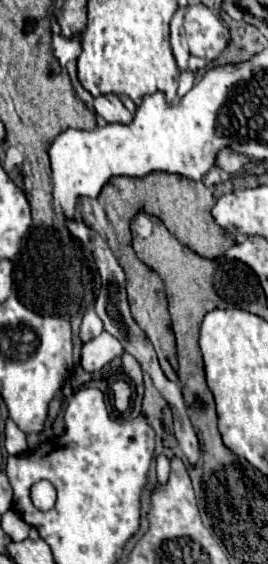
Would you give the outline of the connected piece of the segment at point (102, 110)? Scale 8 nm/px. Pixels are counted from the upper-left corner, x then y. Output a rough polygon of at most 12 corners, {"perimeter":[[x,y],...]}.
{"perimeter":[[116,94],[94,100],[96,114],[106,122],[128,124],[132,112],[124,108]]}

